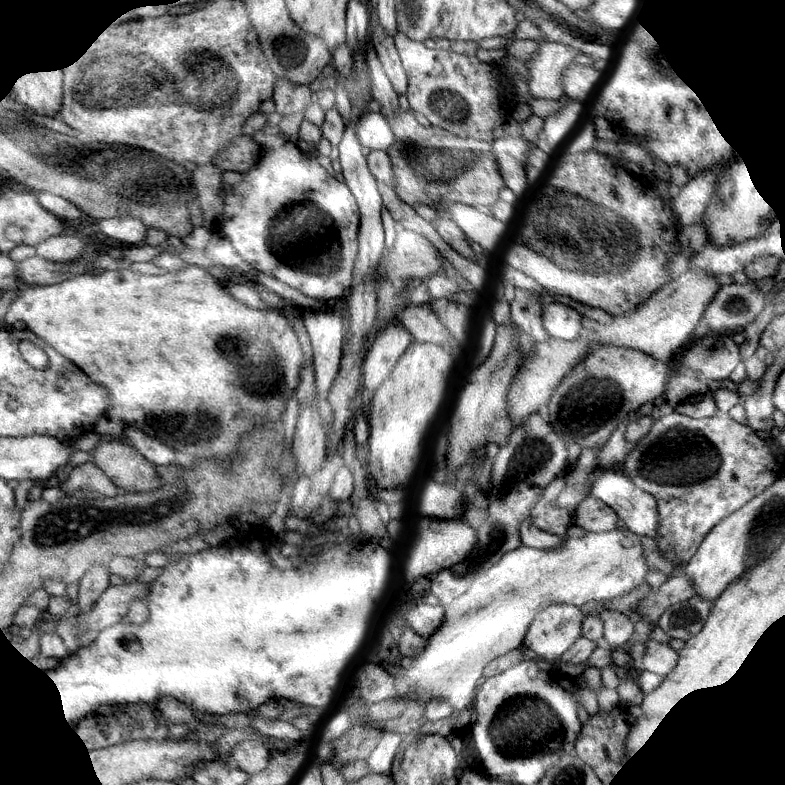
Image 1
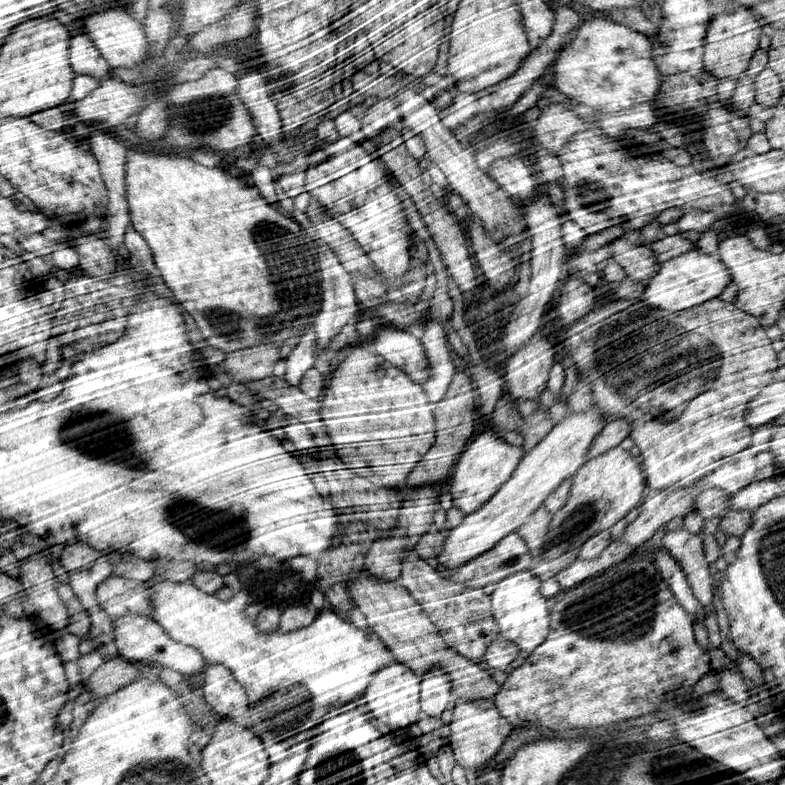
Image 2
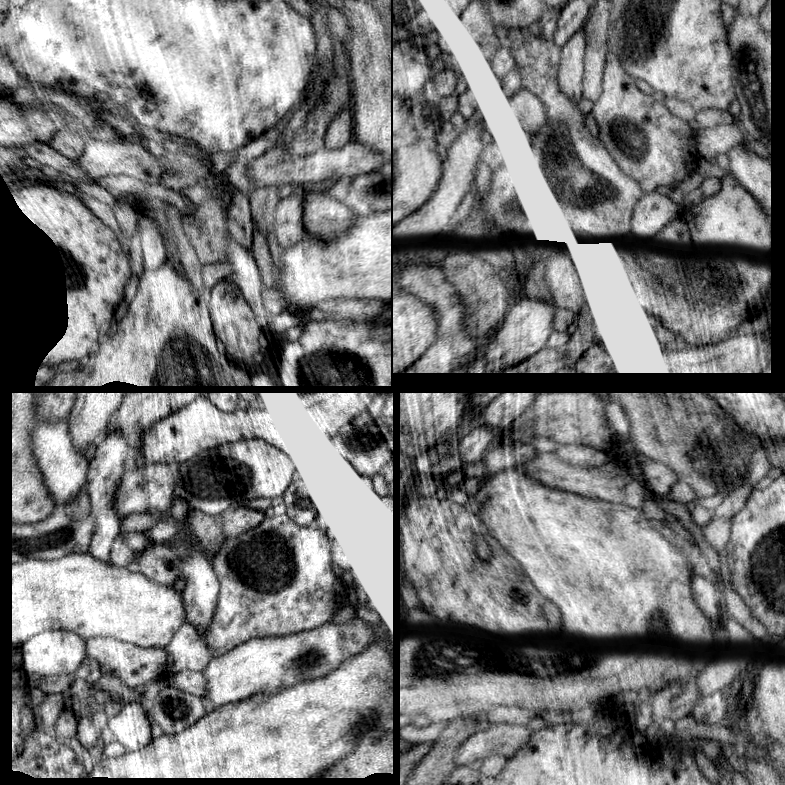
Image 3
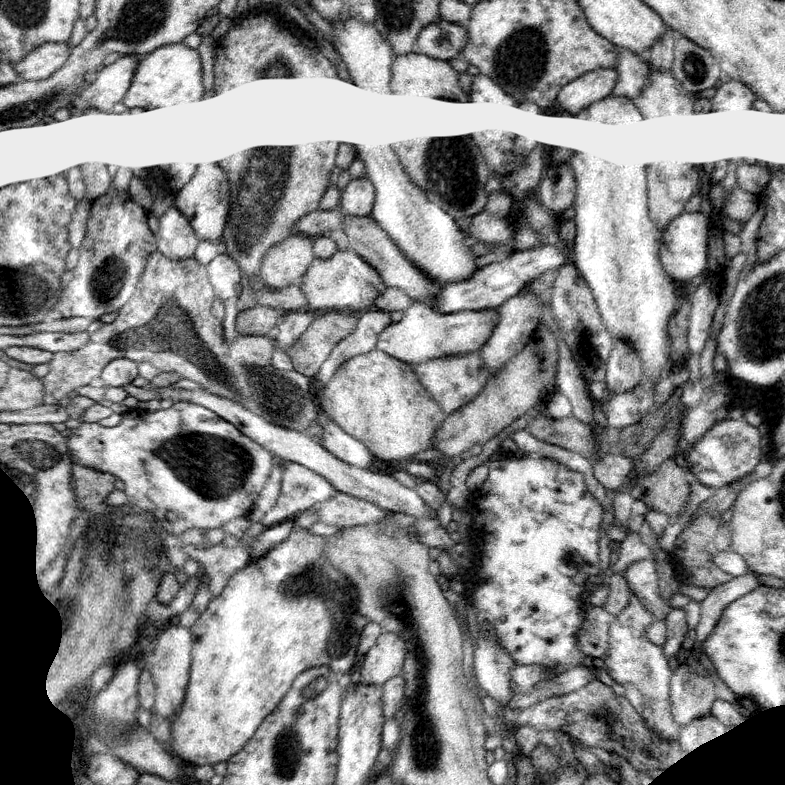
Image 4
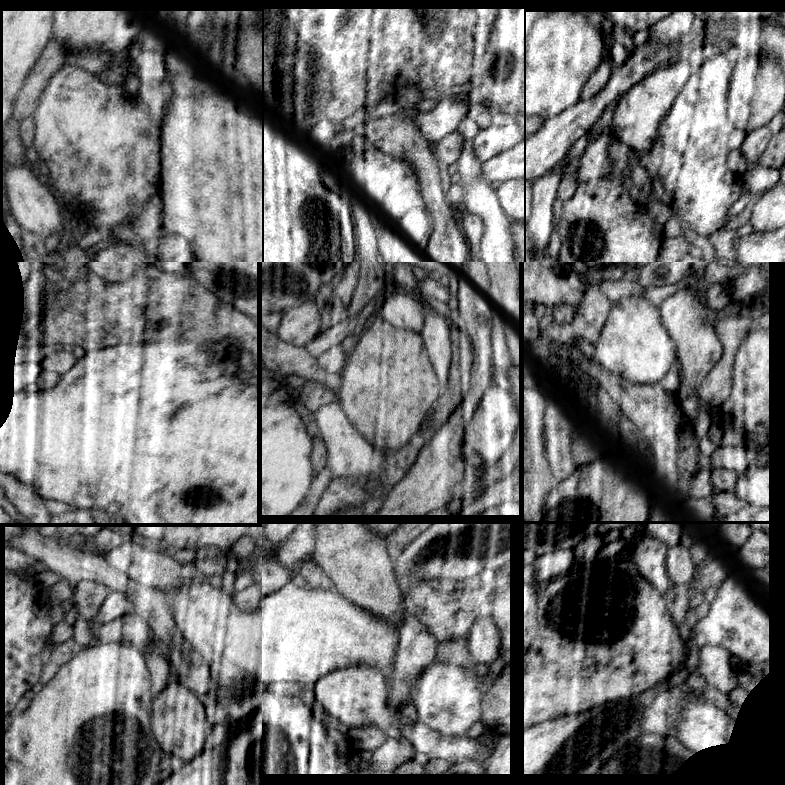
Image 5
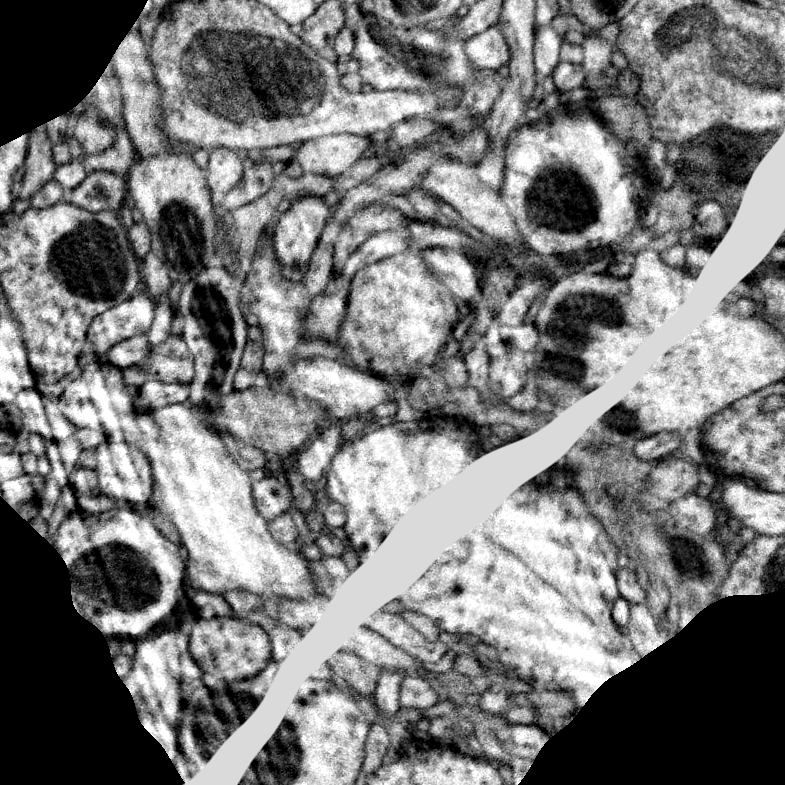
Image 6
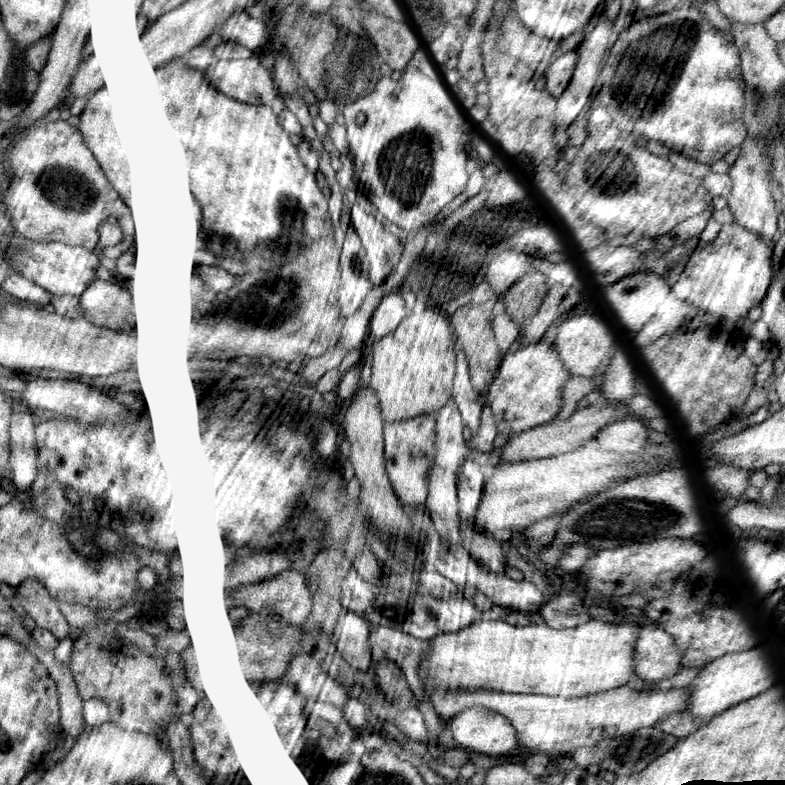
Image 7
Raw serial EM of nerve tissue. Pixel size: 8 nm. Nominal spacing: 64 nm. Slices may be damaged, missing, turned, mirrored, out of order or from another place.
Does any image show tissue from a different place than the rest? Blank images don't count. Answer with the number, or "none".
none

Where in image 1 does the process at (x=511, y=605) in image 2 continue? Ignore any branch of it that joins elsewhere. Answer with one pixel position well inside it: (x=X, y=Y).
(x=636, y=508)

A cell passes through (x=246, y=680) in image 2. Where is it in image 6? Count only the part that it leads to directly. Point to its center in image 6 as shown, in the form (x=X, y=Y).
(x=197, y=487)

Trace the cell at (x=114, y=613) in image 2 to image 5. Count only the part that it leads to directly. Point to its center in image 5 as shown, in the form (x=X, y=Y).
(x=152, y=569)

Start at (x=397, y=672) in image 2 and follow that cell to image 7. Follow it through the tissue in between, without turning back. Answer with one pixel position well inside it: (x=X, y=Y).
(x=481, y=730)

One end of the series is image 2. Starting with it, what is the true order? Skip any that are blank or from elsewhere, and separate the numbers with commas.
2, 5, 6, 1, 3, 4, 7

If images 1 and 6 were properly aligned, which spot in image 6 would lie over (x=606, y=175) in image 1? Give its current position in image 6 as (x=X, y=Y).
(x=230, y=5)

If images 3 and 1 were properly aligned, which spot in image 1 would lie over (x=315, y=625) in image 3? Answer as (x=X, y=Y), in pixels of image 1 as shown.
(x=765, y=483)

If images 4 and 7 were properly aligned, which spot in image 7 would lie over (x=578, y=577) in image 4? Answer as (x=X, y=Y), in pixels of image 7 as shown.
(x=120, y=519)

